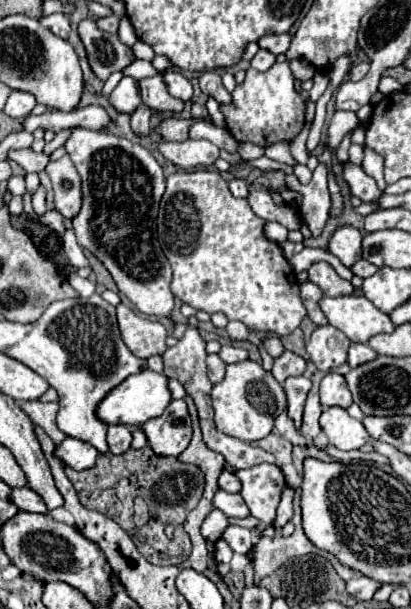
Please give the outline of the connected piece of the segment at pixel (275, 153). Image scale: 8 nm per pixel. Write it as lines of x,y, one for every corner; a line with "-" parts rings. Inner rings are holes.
281,141
281,143
273,143
265,149
265,155
269,159
275,159
275,161
283,161
287,165
295,165
297,161
291,157
291,151
289,151
289,143
287,141

